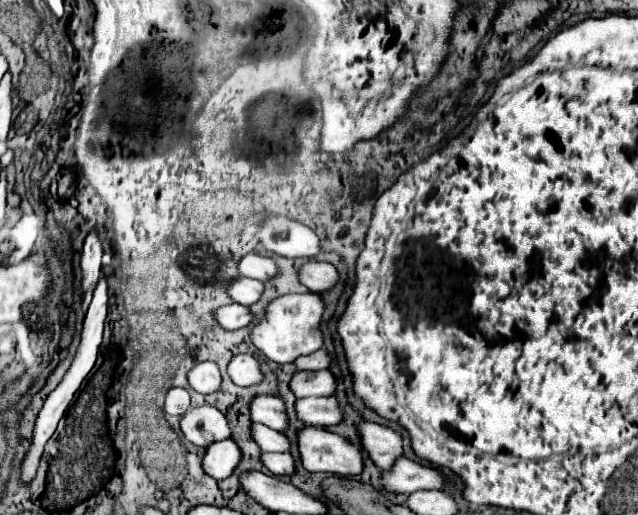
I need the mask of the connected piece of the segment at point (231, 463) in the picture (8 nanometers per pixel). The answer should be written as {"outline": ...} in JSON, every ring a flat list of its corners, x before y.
{"outline":[[229,438,223,442,215,442,207,448,203,458,203,470,215,480,225,480,237,470,241,460,243,460,243,452,239,444,233,442,233,438]]}

